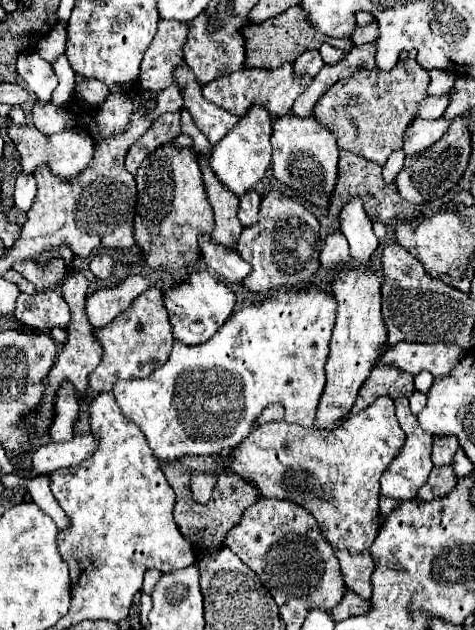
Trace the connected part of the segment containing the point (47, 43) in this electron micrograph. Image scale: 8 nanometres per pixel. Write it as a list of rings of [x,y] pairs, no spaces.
[[[57,23],[55,25],[55,29],[51,29],[41,41],[39,41],[39,45],[37,45],[37,53],[45,59],[45,61],[49,61],[49,63],[53,63],[59,55],[65,55],[65,51],[67,51],[67,23]]]

